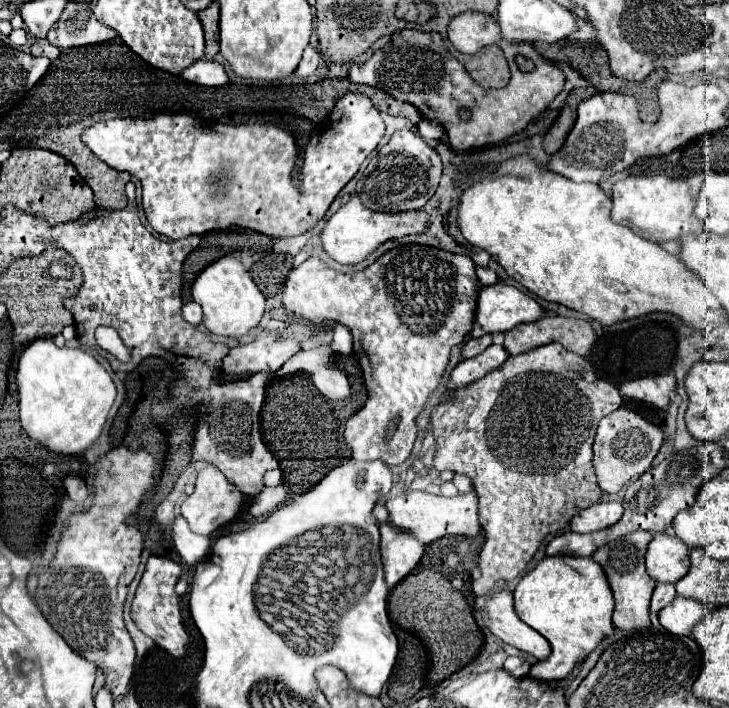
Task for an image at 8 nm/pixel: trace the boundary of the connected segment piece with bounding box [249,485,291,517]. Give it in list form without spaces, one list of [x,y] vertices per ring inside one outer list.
[[[279,485],[275,489],[269,489],[265,487],[257,497],[253,497],[251,501],[251,507],[249,507],[249,513],[255,515],[255,517],[261,517],[261,515],[267,515],[271,511],[275,511],[281,503],[285,503],[287,499],[291,499],[291,493]]]

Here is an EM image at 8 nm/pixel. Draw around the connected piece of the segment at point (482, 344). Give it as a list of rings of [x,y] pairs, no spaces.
[[[483,335],[479,339],[469,339],[467,343],[463,343],[461,347],[461,357],[467,359],[467,357],[475,357],[479,355],[483,349],[487,349],[491,345],[491,335]]]

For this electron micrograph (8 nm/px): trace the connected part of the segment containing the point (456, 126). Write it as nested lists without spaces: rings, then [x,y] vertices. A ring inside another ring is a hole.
[[[405,29],[395,33],[391,43],[379,49],[369,61],[353,65],[349,69],[349,79],[353,83],[367,83],[379,87],[391,97],[415,105],[425,119],[437,121],[445,127],[453,151],[467,151],[473,147],[497,145],[499,141],[523,131],[563,91],[565,85],[563,71],[557,69],[557,65],[543,59],[533,49],[533,45],[523,43],[523,47],[511,47],[509,43],[503,43],[503,53],[505,59],[509,61],[511,81],[503,89],[487,91],[481,89],[477,83],[473,83],[467,71],[463,71],[463,65],[449,55],[439,33]],[[515,55],[531,57],[531,61],[535,63],[535,71],[521,73],[515,65]],[[461,107],[471,109],[473,115],[469,121],[461,121],[457,117],[457,111]]]

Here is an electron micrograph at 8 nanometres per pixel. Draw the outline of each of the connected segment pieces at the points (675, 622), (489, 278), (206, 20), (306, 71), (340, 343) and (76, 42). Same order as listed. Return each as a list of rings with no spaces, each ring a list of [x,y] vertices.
[[[675,597],[675,601],[671,601],[659,611],[659,623],[673,635],[689,635],[705,615],[707,609],[703,603],[685,597]]]
[[[477,267],[477,277],[479,277],[481,285],[495,285],[495,283],[499,283],[499,277],[495,275],[495,271],[491,271],[487,267]]]
[[[213,1],[197,15],[205,31],[205,59],[213,59],[219,53],[219,3]]]
[[[307,47],[307,49],[305,49],[305,55],[303,55],[303,59],[301,59],[301,63],[299,63],[297,71],[295,71],[295,75],[297,75],[297,77],[309,77],[309,75],[313,75],[315,69],[317,69],[317,63],[319,63],[319,53],[317,53],[317,49]]]
[[[335,325],[331,349],[333,349],[335,353],[341,353],[341,355],[351,355],[351,353],[353,353],[353,337],[351,337],[351,333],[347,331],[347,327]]]
[[[69,1],[59,21],[49,29],[47,41],[59,49],[95,45],[115,39],[115,29],[99,23],[87,3]]]

